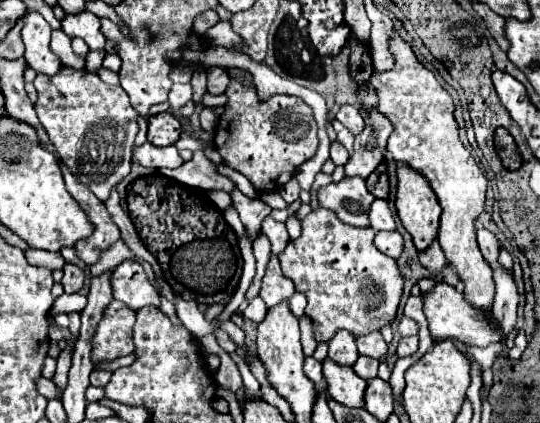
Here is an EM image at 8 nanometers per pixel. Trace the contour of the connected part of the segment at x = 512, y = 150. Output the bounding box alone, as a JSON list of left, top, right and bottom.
[495,127,523,171]

